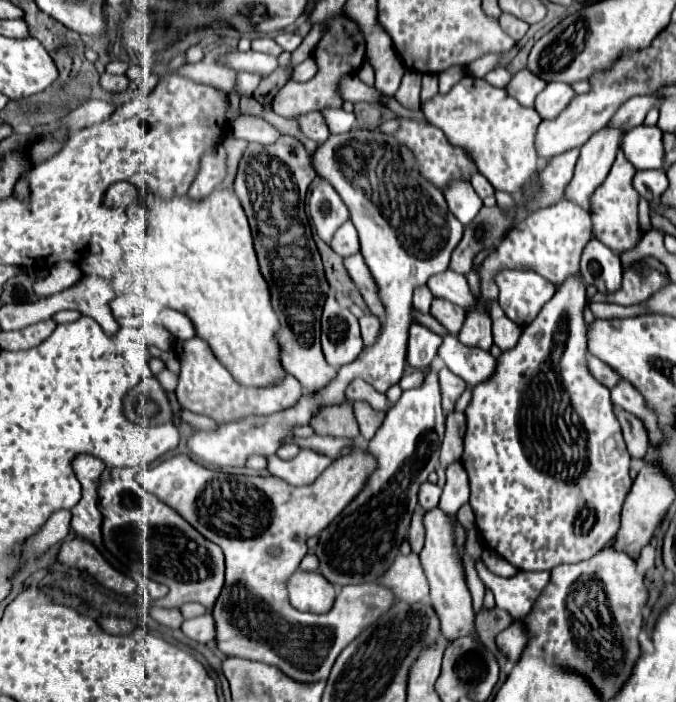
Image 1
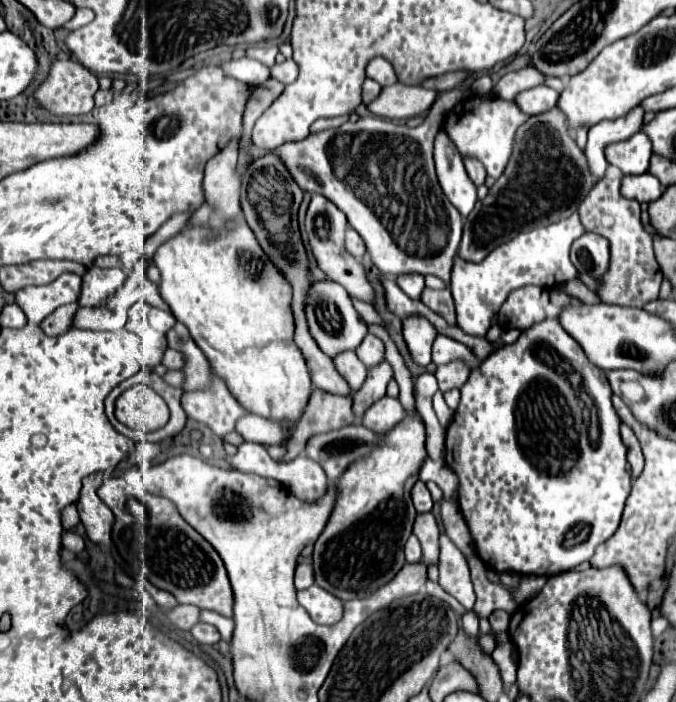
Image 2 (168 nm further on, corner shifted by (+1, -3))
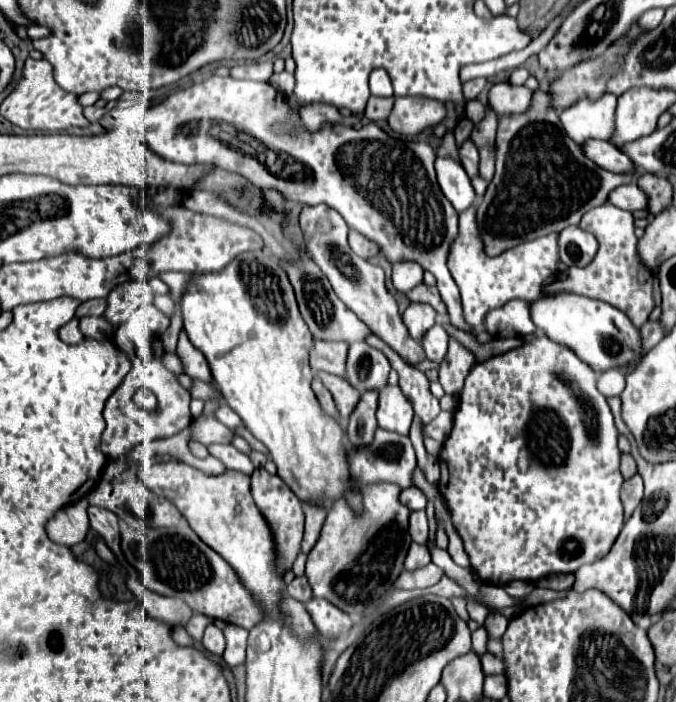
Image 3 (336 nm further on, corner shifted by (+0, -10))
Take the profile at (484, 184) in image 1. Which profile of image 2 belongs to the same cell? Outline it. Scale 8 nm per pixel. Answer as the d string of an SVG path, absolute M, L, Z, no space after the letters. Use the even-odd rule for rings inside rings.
M464 158L464 166L466 166L466 172L468 172L470 180L472 180L476 186L482 186L484 180L486 180L486 170L484 170L484 166L482 166L478 160L474 160L474 158Z

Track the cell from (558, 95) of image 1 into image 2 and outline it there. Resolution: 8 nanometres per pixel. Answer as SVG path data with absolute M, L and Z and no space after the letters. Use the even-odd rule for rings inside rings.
M542 84L536 88L530 88L522 94L518 94L518 98L514 100L522 112L536 116L536 114L544 114L546 110L552 110L558 104L560 94L556 90L552 90L550 86Z

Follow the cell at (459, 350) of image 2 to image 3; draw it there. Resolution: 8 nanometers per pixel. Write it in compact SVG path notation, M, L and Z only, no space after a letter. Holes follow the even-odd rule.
M441 325L431 327L429 333L423 335L423 341L421 341L427 359L443 361L445 351L447 351L447 341L449 341L449 337L447 337L447 333L445 333L445 329Z

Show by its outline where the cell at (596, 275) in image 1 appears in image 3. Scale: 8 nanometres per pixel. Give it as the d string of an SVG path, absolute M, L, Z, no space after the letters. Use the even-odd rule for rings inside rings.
M571 225L559 233L559 257L571 267L587 267L597 253L597 239L577 225Z

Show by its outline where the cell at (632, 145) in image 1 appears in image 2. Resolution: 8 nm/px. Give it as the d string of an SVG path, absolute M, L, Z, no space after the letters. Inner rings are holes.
M640 130L632 138L614 142L606 148L606 158L612 166L618 166L622 174L644 174L650 168L652 142Z

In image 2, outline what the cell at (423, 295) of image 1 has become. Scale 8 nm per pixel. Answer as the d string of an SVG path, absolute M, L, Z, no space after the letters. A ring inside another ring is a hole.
M404 274L398 280L398 286L412 298L412 300L420 300L422 298L422 290L424 290L424 276L420 274Z

